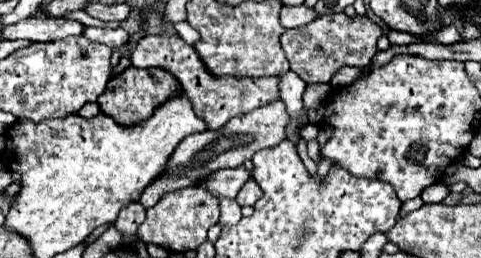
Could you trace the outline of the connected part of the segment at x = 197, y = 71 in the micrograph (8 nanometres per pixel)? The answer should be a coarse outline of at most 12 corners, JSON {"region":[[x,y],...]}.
{"region":[[171,33],[145,35],[133,67],[177,77],[209,129],[279,97],[279,77],[215,77]]}

